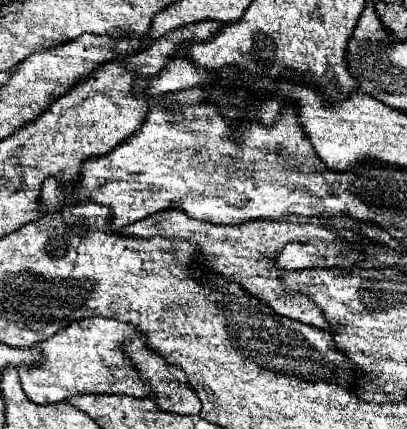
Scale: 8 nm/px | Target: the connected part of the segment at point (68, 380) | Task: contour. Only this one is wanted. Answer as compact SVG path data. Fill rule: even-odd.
M91 317L91 319L81 319L73 321L69 327L61 329L55 333L49 341L39 343L37 347L43 351L45 361L39 367L21 367L19 377L25 395L39 405L47 403L59 403L65 401L71 395L85 395L85 393L113 393L113 395L124 394L137 398L153 396L151 390L146 389L146 385L139 377L139 371L135 369L135 363L123 353L121 345L123 341L139 335L139 331L133 325L115 321L115 319L103 319L103 317Z

